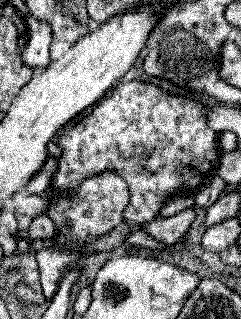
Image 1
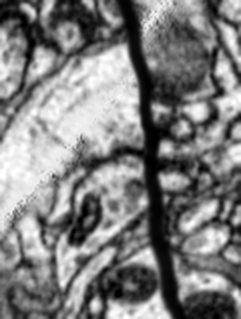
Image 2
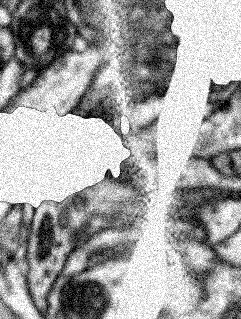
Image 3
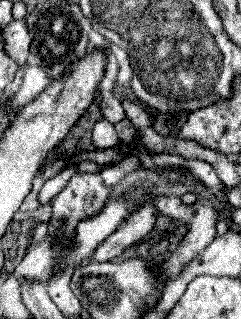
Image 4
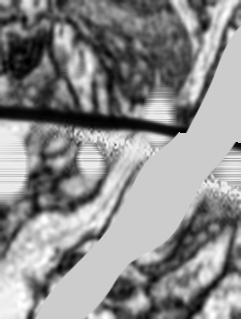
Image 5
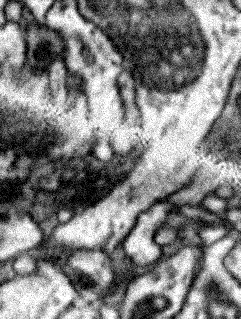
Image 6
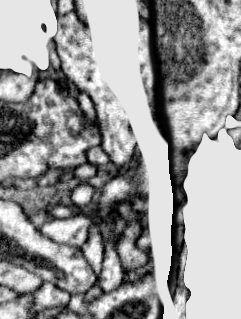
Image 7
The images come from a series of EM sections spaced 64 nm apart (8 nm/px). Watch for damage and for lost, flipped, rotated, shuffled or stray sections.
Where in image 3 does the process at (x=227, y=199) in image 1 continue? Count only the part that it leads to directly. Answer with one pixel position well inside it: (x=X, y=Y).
(x=223, y=218)

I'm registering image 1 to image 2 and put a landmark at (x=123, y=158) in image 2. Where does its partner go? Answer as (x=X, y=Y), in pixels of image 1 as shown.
(x=101, y=168)

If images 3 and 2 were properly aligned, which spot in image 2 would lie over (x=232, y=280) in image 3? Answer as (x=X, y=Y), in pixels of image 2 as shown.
(x=198, y=282)

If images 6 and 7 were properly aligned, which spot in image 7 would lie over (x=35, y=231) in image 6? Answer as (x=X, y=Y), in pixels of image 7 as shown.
(x=22, y=232)

